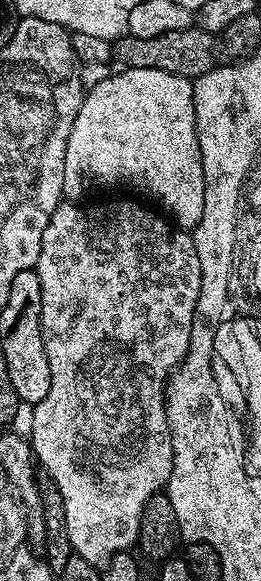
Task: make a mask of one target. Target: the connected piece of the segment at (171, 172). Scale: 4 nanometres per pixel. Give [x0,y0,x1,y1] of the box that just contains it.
[65,68,204,230]

